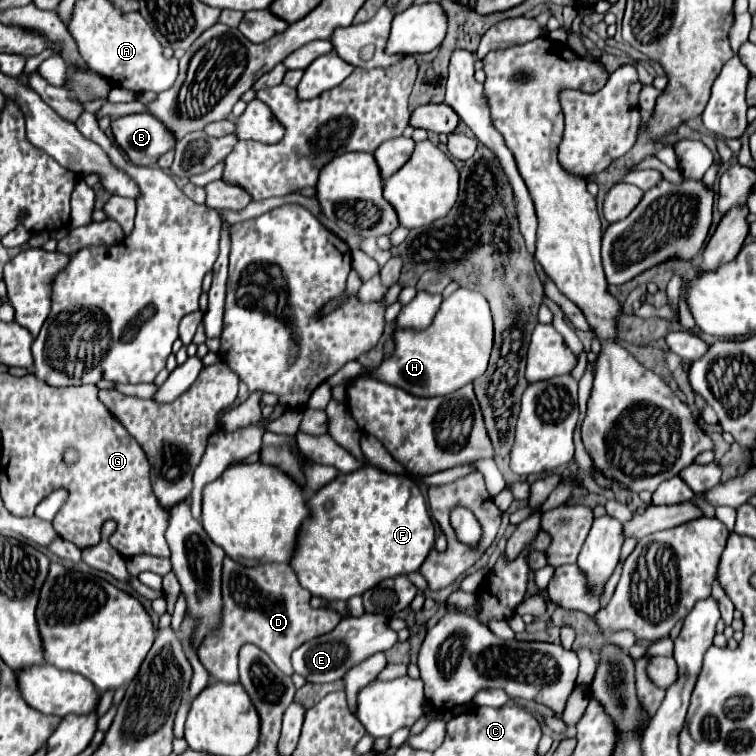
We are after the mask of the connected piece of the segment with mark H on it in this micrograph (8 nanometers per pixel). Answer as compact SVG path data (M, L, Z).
M458 288L442 302L434 322L426 330L398 330L394 354L384 358L372 372L376 378L398 386L412 396L446 396L486 372L492 344L494 324L488 302L476 290Z

